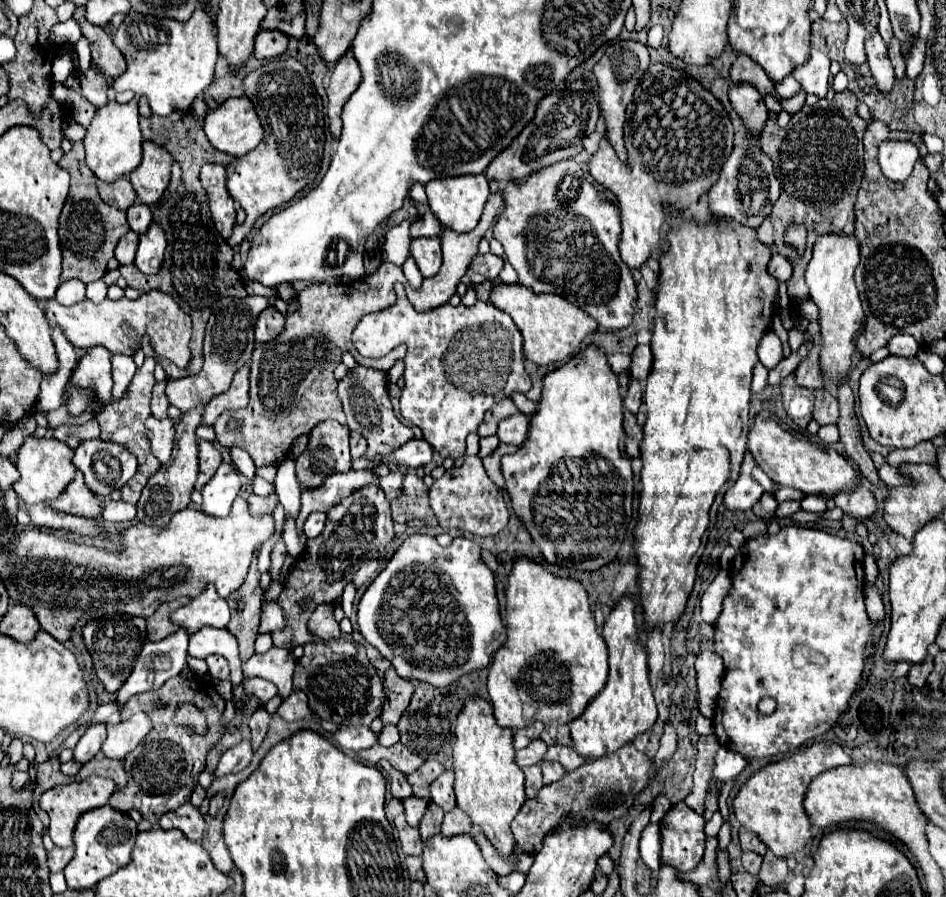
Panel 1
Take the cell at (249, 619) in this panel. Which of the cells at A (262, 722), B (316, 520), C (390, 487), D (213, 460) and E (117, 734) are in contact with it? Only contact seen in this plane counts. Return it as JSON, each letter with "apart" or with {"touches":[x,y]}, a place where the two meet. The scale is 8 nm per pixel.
{"A":"apart","B":"apart","C":"apart","D":"apart","E":"apart"}

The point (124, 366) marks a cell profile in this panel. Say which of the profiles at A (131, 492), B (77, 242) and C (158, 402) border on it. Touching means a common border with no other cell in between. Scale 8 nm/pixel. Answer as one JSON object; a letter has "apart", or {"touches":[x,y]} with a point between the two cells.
{"A":{"touches":[127,388]},"B":"apart","C":"apart"}

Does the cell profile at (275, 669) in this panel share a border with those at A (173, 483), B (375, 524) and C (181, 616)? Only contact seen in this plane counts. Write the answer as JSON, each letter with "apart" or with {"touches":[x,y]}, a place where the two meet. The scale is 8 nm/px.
{"A":"apart","B":{"touches":[282,647]},"C":"apart"}

